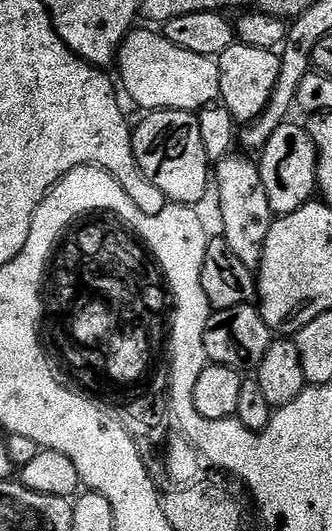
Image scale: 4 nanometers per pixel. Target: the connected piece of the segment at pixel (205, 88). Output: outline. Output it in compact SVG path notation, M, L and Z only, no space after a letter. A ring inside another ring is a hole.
M134 28L120 46L115 65L120 66L120 82L124 90L141 106L141 111L190 110L199 112L220 97L220 63L215 58L186 52L178 44L170 44L163 33Z

